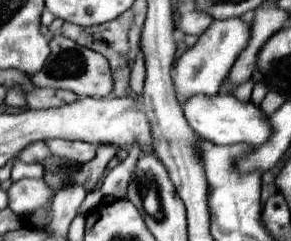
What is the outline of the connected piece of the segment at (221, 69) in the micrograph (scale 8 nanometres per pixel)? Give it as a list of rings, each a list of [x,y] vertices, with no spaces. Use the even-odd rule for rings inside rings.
[[[225,19],[225,21],[213,21],[211,27],[199,37],[199,43],[191,49],[187,49],[173,69],[173,83],[177,89],[177,99],[183,103],[191,95],[205,93],[205,95],[217,95],[221,81],[229,75],[235,59],[245,49],[245,43],[249,41],[249,23],[243,23],[241,19]]]

